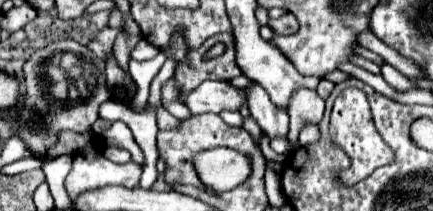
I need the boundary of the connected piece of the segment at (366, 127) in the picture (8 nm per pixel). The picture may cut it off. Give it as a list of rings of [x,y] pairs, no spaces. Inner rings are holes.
[[[354,87],[344,89],[334,102],[330,118],[332,140],[340,148],[344,148],[344,152],[348,154],[350,162],[352,162],[350,170],[346,170],[346,172],[340,174],[342,182],[356,184],[356,182],[364,180],[364,178],[368,177],[368,174],[371,174],[374,170],[380,168],[380,166],[394,162],[396,156],[392,154],[392,148],[380,138],[380,134],[374,128],[368,99],[362,90]]]

